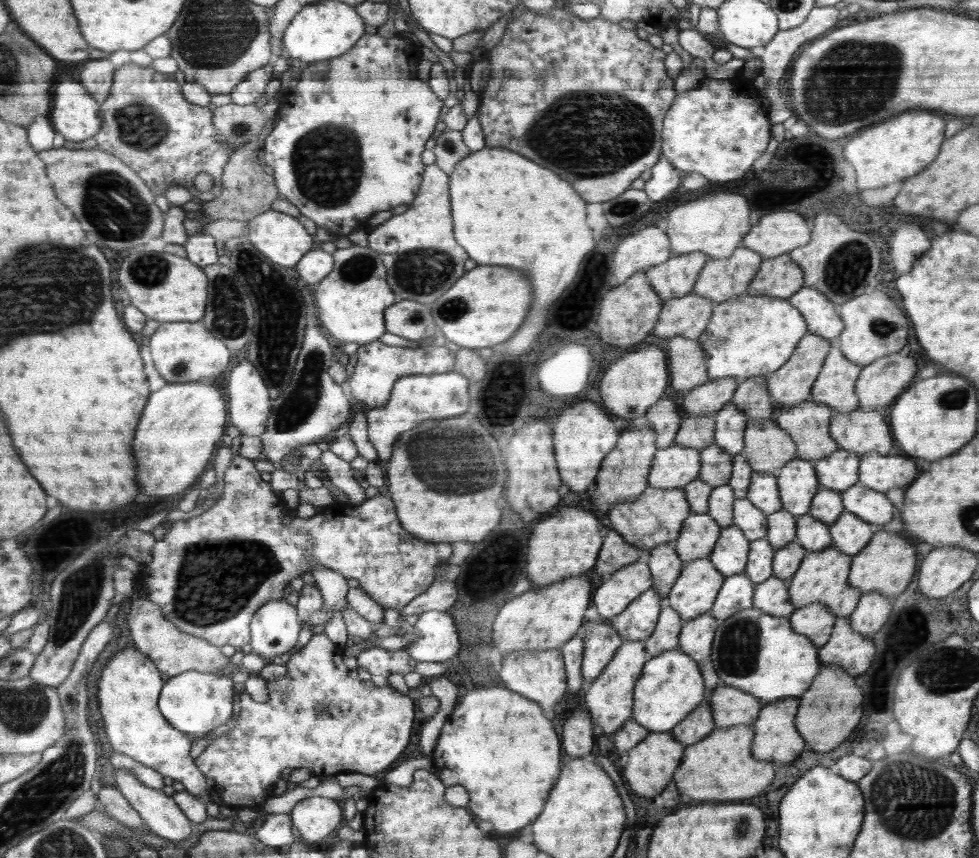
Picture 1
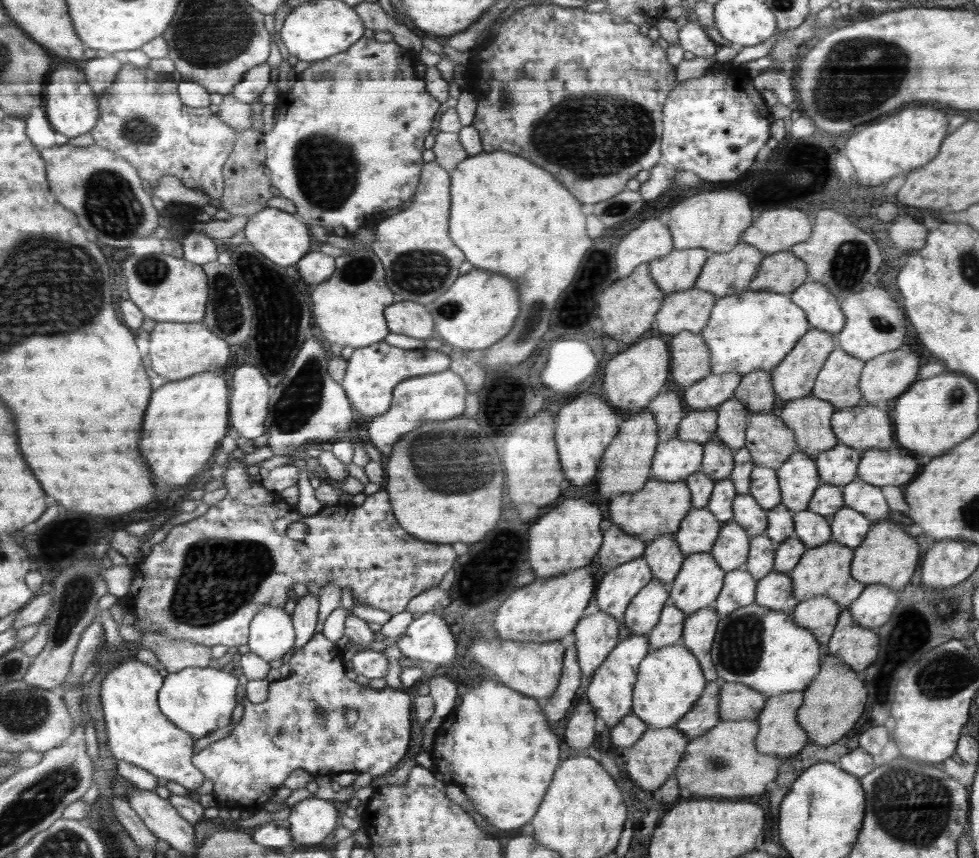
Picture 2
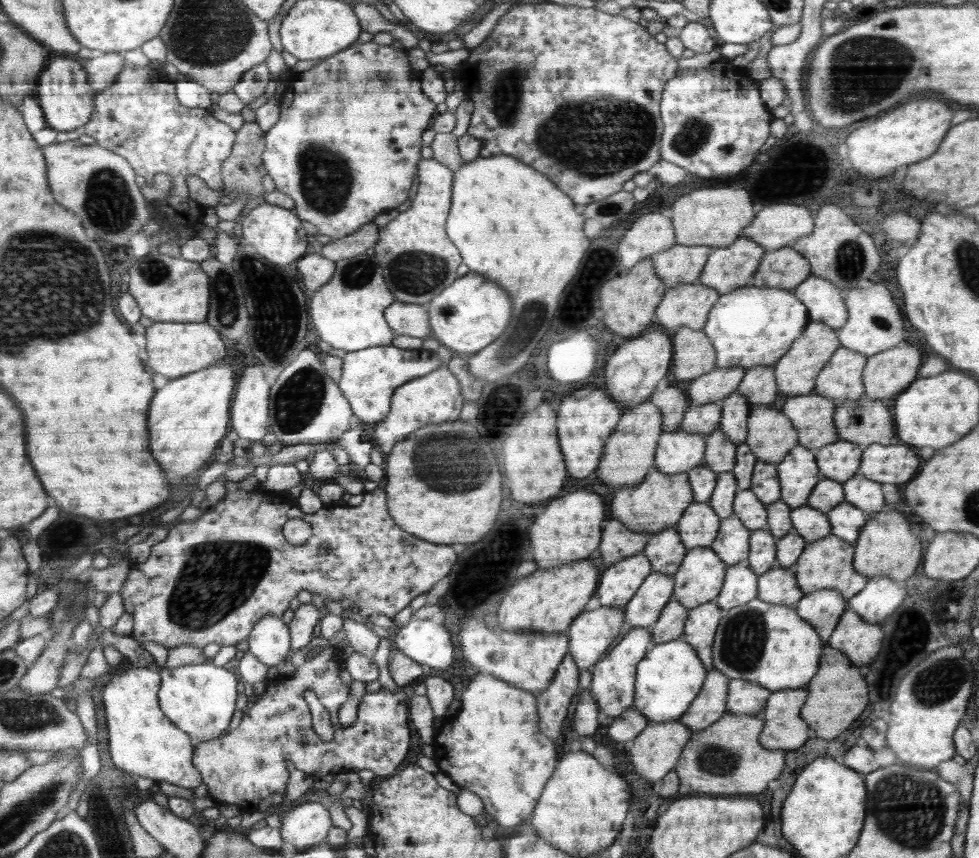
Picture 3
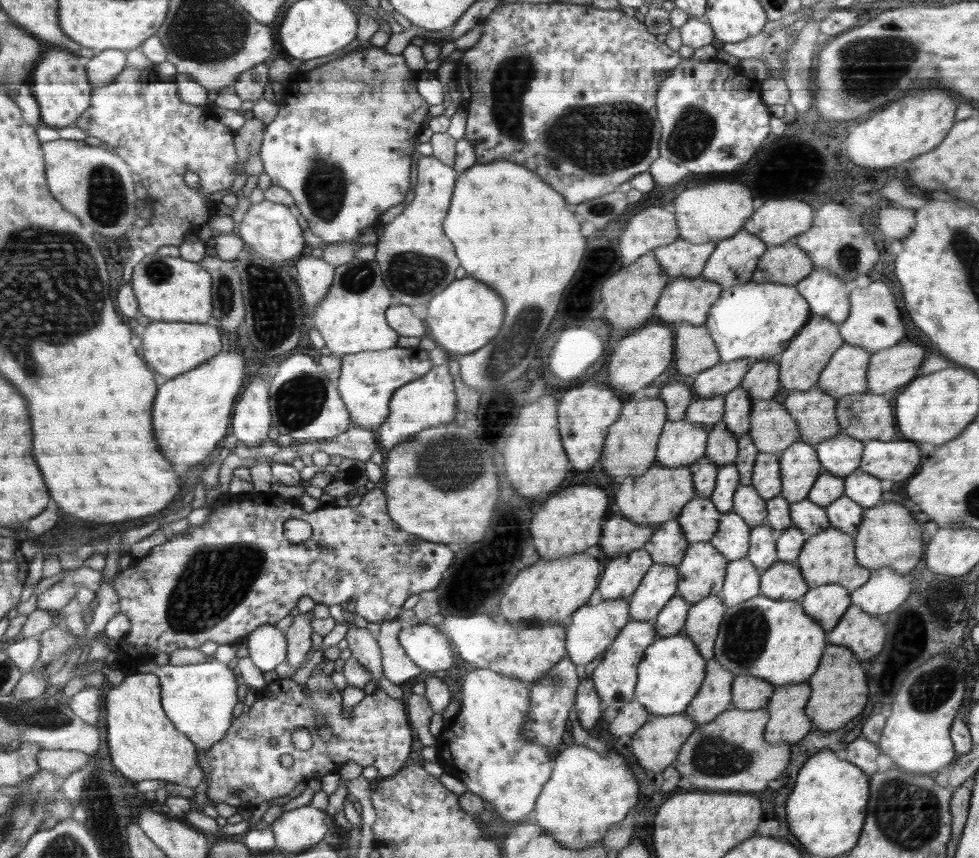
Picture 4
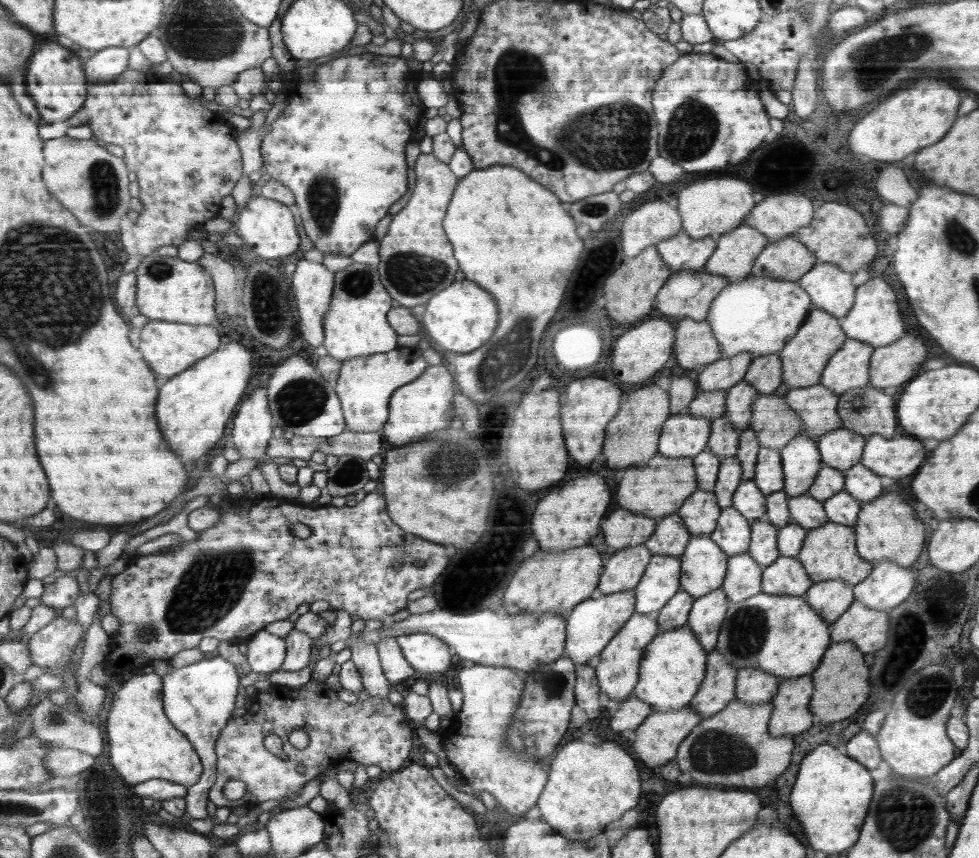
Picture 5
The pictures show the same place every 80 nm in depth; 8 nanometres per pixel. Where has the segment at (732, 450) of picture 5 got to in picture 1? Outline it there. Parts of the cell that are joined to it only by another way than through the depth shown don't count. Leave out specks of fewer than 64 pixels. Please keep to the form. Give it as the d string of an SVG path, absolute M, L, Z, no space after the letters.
M712 443L701 450L702 470L699 478L707 482L712 488L729 484L734 474L734 458L732 454Z

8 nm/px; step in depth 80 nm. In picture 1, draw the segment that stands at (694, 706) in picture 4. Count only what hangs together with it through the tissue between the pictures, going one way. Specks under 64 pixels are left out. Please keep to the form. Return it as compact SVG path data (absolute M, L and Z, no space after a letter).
M706 697L701 705L693 711L679 726L672 728L671 736L690 746L706 739L717 728L711 701Z

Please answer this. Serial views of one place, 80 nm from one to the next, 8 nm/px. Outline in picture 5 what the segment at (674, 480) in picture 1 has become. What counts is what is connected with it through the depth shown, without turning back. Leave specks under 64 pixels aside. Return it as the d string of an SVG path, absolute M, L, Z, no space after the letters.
M688 412L669 416L659 436L658 454L672 459L700 455L710 442L711 422Z

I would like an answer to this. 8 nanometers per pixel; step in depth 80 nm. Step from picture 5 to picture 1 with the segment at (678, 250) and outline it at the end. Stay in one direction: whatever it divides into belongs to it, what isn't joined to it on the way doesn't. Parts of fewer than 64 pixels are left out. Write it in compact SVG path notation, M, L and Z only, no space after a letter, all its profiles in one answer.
M704 252L673 255L662 264L646 270L652 287L664 301L680 298L693 292L699 272L710 257Z

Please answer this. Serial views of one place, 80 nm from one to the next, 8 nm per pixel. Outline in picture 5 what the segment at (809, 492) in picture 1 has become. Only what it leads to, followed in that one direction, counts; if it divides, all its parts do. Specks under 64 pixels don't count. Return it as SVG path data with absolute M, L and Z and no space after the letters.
M801 431L780 451L784 473L783 491L788 498L807 494L823 468L818 441Z

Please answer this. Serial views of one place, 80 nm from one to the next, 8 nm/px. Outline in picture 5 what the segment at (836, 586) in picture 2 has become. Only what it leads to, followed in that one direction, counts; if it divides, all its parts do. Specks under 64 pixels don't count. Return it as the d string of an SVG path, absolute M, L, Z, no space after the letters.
M830 520L808 533L806 542L803 543L803 548L796 558L803 563L803 567L814 582L839 578L850 588L860 584L874 567L871 561L859 556L855 529Z

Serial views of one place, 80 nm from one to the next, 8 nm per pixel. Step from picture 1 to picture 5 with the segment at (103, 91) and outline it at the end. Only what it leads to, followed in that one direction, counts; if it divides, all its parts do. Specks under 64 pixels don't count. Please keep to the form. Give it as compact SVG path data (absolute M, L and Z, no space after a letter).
M124 46L102 48L85 64L88 64L87 79L92 80L92 84L112 80L114 76L122 74L128 68L128 48Z

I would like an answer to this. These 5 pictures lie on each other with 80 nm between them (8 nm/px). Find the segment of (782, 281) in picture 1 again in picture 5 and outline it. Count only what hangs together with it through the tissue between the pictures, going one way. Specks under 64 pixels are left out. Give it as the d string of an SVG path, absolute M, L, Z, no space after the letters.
M794 235L770 243L759 254L751 276L775 277L778 280L798 281L818 262L808 246Z

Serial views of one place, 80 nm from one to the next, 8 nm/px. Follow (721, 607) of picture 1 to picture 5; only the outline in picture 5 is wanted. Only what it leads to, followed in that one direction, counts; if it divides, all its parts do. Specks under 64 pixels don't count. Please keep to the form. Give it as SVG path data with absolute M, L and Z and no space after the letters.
M748 552L731 556L722 589L730 604L736 604L762 592L763 568Z

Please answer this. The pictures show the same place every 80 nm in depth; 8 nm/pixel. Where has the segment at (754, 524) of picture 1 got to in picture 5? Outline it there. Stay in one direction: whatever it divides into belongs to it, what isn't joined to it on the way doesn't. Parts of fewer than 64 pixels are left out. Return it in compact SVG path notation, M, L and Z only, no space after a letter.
M753 479L741 481L734 493L732 504L750 522L766 517L767 496L760 492Z

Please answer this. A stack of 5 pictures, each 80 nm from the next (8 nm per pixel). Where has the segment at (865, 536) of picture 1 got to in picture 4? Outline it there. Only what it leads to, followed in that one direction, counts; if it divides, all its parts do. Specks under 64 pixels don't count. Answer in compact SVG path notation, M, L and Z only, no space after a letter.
M843 494L826 506L826 509L832 527L848 533L848 536L857 535L865 511L863 506Z

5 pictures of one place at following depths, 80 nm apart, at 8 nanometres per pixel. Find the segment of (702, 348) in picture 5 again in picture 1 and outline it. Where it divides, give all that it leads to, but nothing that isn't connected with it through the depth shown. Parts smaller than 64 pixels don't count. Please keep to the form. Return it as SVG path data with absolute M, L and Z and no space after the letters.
M676 336L664 343L668 351L672 388L683 392L702 386L707 377L706 355L697 339Z

